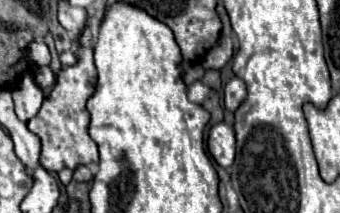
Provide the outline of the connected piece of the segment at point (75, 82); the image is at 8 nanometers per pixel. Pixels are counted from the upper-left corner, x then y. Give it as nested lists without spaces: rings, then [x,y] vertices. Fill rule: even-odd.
[[[86,27],[82,39],[80,39],[80,53],[78,53],[78,63],[74,67],[64,67],[58,73],[58,81],[50,93],[50,99],[46,99],[38,111],[36,117],[28,121],[28,129],[36,133],[42,139],[42,155],[40,163],[46,171],[58,173],[64,167],[76,169],[80,165],[90,165],[98,163],[98,147],[88,135],[88,125],[90,125],[90,113],[86,109],[88,97],[92,97],[98,81],[98,73],[94,69],[94,57],[88,47],[90,43],[90,29]]]

